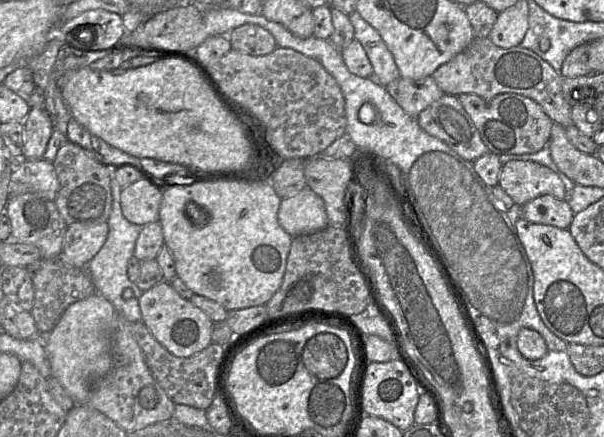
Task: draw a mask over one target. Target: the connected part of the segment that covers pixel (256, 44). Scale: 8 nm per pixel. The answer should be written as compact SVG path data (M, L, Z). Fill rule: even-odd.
M248 23L228 34L232 49L251 56L262 56L277 48L274 36L263 27Z

